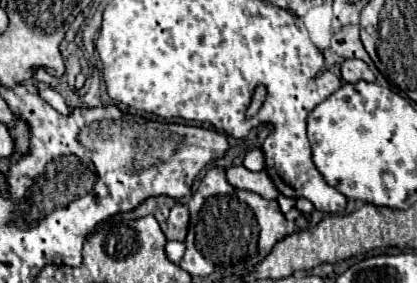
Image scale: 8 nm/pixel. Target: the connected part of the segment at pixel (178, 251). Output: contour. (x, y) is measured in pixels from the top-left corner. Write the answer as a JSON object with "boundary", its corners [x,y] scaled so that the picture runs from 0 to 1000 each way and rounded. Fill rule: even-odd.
{"boundary":[[[403,852],[403,859],[398,859],[398,894],[403,894],[408,922],[417,922],[422,936],[432,929],[441,887],[446,887],[446,873],[441,873],[441,859],[432,859],[432,852]]]}

